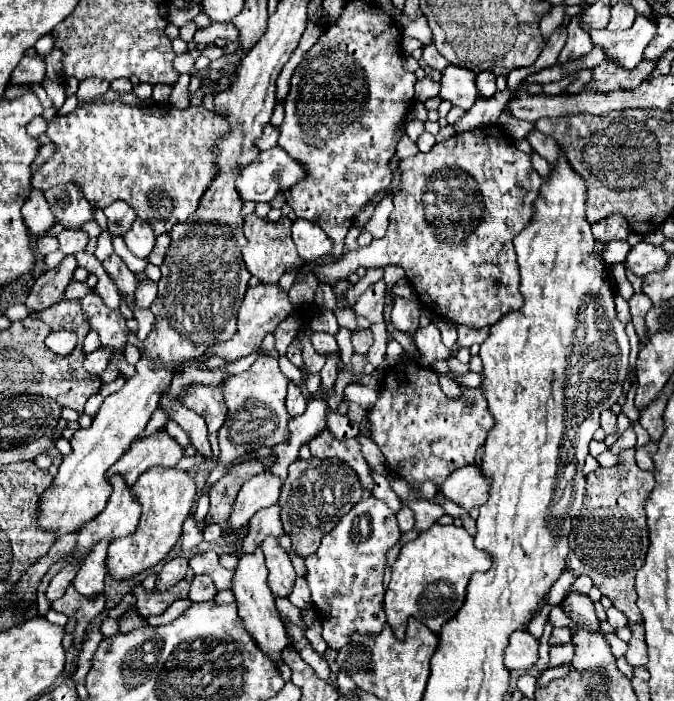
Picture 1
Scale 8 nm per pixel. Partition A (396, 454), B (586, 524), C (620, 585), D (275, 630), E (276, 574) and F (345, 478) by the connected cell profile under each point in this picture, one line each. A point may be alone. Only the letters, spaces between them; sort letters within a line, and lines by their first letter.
A
B C
D
E
F

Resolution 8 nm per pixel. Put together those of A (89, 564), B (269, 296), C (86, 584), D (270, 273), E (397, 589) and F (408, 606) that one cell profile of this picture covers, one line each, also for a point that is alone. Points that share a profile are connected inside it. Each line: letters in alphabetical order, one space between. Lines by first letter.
A C
B
D
E F

